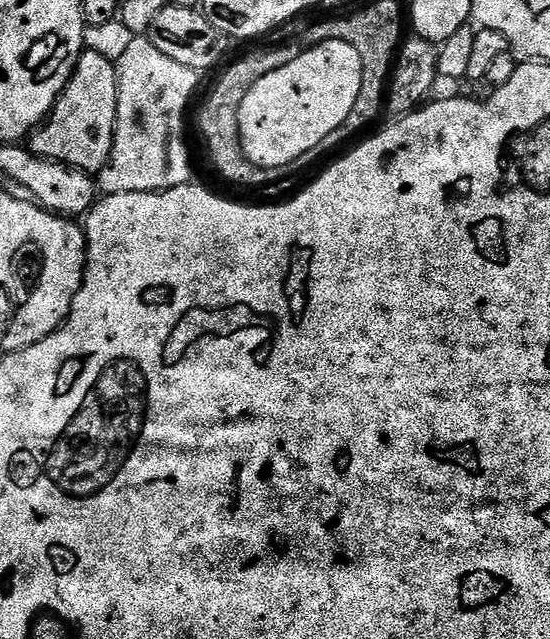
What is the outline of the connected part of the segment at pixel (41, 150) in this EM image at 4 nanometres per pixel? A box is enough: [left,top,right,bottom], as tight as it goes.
[29,51,119,174]

